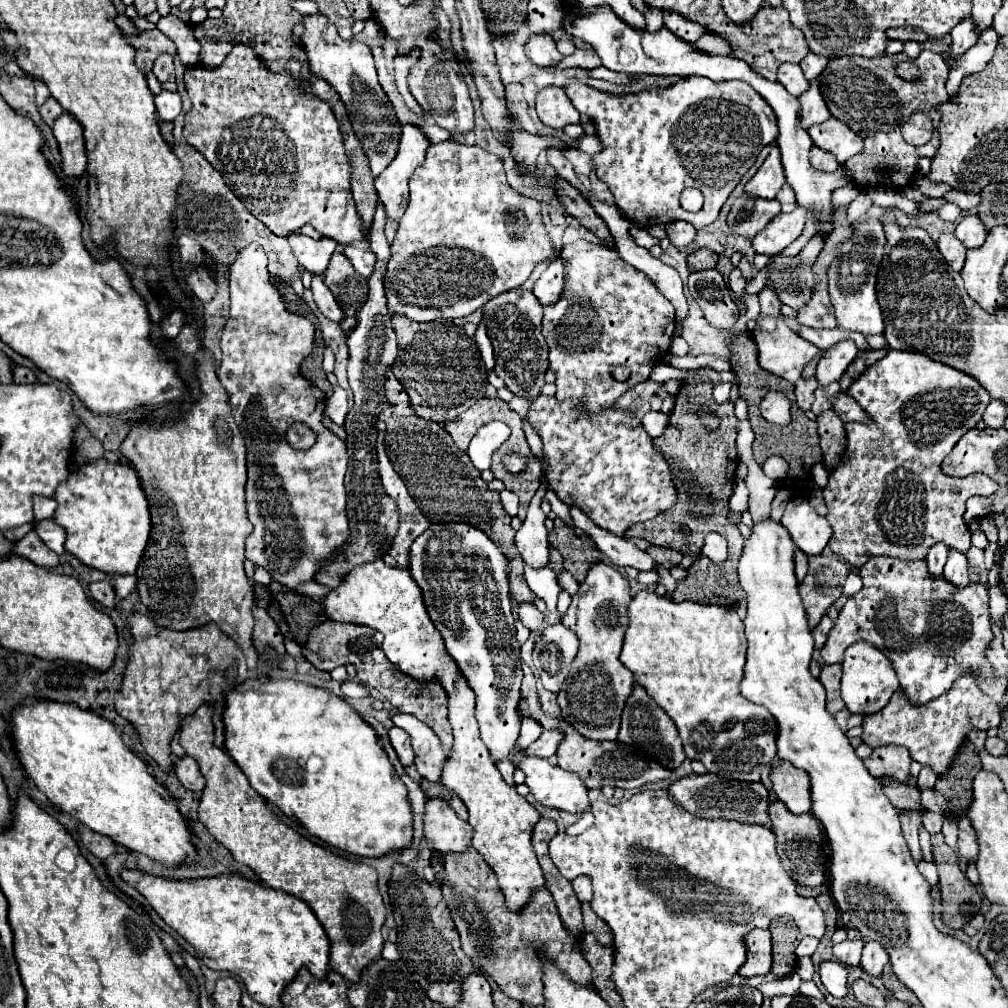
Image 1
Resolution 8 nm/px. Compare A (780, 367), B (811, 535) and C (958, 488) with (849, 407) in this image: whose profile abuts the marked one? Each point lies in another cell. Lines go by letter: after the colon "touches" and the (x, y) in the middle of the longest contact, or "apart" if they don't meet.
A: apart
B: apart
C: touches (861, 410)

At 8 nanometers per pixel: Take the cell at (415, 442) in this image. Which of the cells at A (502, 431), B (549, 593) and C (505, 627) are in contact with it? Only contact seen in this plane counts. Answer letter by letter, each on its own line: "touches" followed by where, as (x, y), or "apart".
A: touches (472, 462)
B: touches (526, 582)
C: touches (491, 540)

